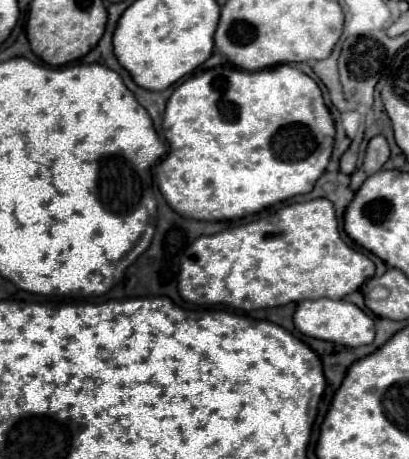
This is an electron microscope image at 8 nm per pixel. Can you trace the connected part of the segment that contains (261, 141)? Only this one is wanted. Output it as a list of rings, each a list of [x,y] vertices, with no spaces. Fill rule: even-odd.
[[[288,64],[258,72],[216,66],[190,76],[172,92],[162,130],[168,154],[156,166],[160,192],[170,208],[194,220],[242,218],[292,196],[308,194],[324,174],[334,144],[334,122],[318,84]]]

